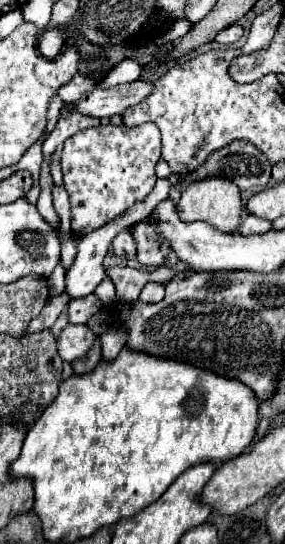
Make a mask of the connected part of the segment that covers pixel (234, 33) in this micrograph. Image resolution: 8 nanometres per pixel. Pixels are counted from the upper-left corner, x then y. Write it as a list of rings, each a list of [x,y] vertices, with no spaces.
[[[230,25],[222,33],[216,35],[216,41],[224,43],[224,45],[230,45],[230,43],[236,43],[242,37],[242,33],[244,33],[244,29],[240,25]]]

